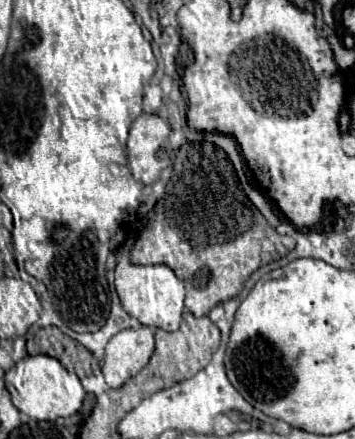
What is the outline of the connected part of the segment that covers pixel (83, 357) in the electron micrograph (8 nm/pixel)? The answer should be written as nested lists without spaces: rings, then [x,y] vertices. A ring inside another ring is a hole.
[[[56,326],[40,329],[27,337],[27,352],[30,355],[45,354],[58,359],[65,367],[70,367],[77,376],[83,378],[83,371],[91,371],[95,358],[79,342],[71,339]]]

